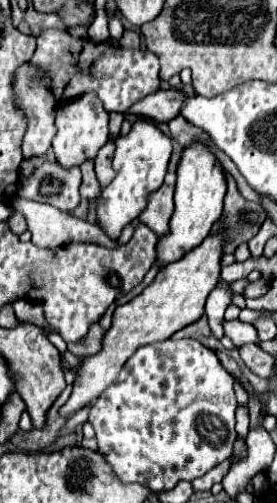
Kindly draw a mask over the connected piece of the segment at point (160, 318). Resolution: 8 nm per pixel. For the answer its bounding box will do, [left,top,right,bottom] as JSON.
[59,233,223,417]

